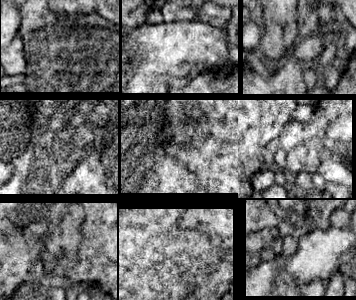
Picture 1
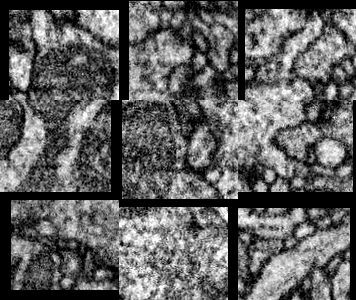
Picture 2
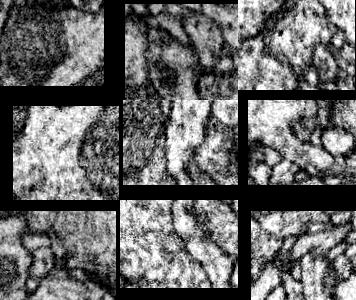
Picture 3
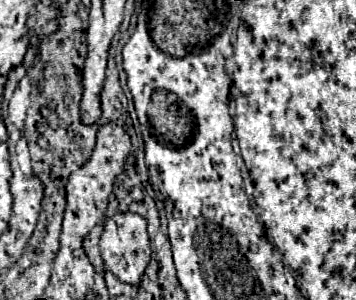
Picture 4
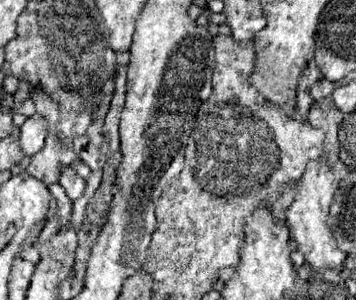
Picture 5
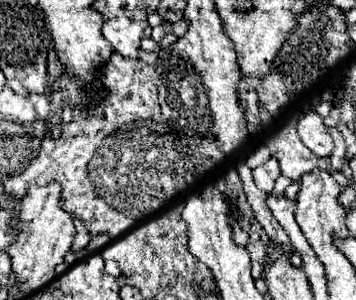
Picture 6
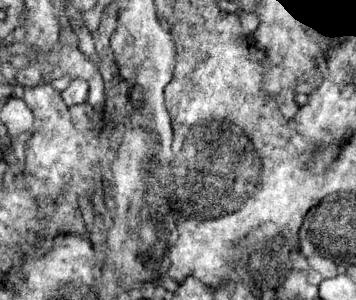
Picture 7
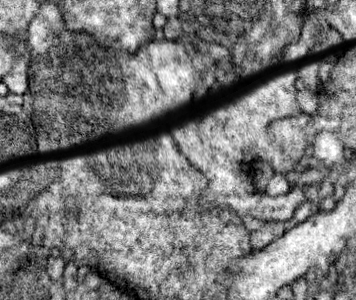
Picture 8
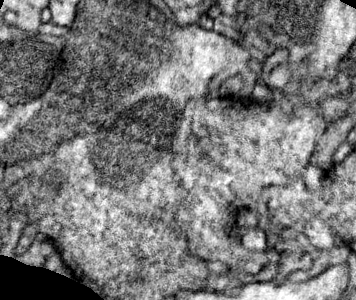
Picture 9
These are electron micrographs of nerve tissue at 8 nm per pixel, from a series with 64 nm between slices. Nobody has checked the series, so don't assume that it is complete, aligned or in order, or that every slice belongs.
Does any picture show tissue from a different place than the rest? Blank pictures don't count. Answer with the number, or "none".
4

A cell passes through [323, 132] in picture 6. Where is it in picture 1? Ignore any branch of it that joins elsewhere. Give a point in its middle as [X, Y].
[329, 171]

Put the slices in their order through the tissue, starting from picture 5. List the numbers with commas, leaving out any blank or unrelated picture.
5, 6, 7, 3, 2, 8, 9, 1

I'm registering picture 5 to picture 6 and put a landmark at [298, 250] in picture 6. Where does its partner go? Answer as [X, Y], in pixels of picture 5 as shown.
[41, 254]

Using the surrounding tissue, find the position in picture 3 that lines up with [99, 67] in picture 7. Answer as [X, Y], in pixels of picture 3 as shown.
[261, 228]

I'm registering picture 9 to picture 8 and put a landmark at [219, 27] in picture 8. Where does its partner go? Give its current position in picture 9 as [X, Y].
[264, 34]

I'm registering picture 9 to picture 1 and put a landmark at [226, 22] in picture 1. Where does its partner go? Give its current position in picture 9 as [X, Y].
[266, 58]

